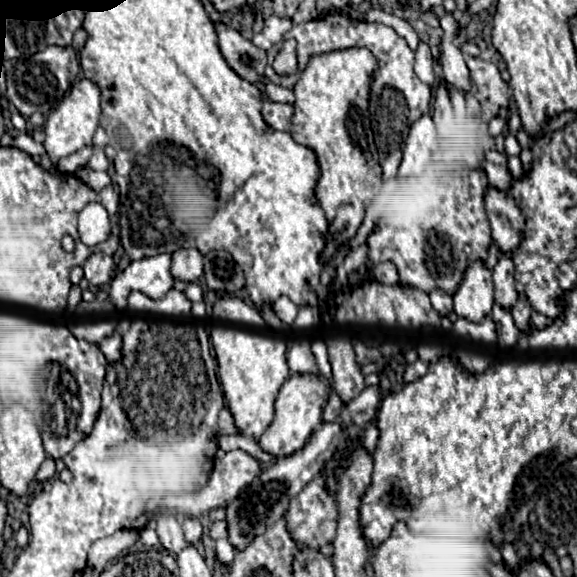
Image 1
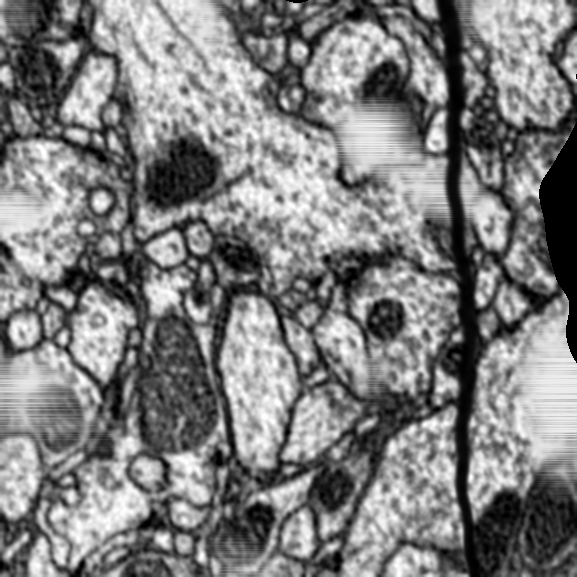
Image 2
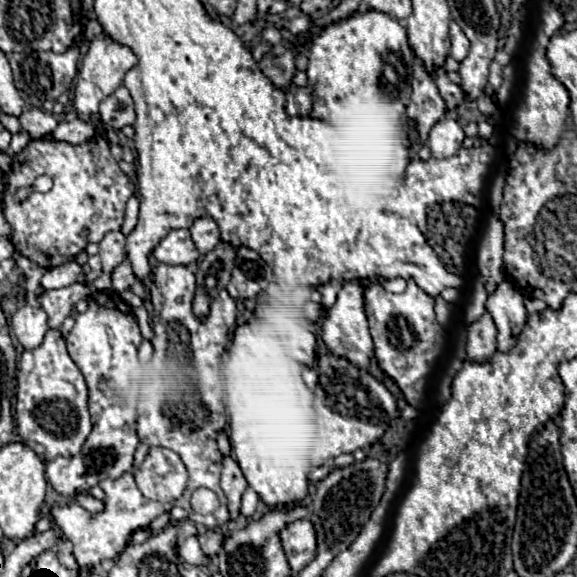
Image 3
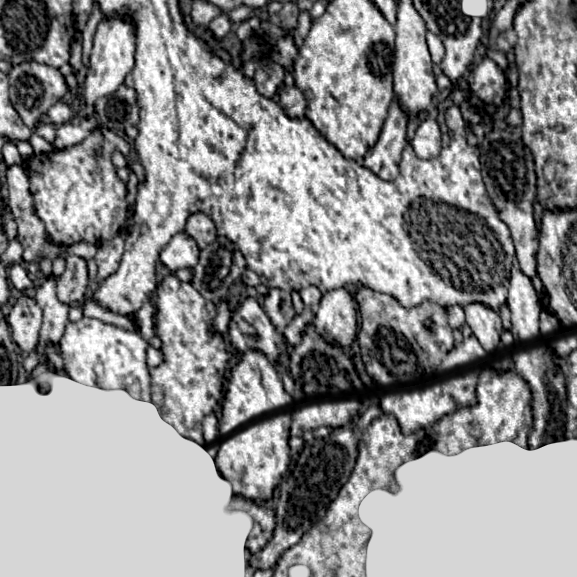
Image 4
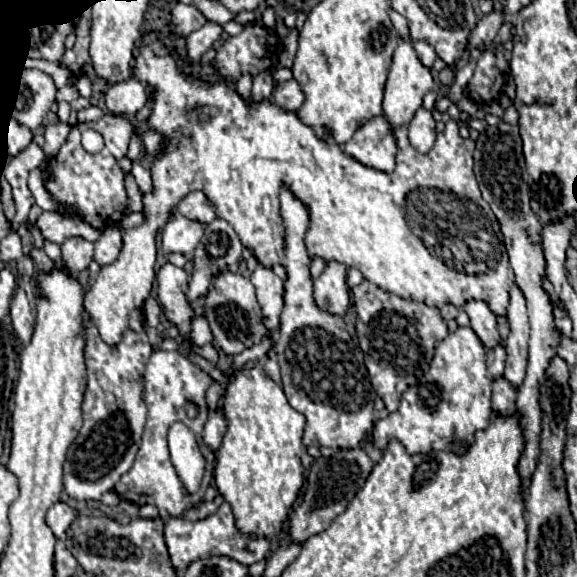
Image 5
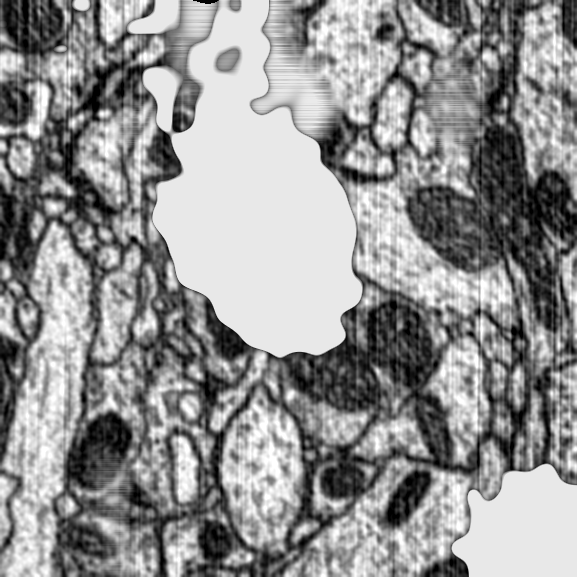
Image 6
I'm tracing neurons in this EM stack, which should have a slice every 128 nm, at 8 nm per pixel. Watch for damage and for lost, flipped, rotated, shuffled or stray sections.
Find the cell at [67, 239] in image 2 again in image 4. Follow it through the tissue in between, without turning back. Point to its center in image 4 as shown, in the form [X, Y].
[80, 198]

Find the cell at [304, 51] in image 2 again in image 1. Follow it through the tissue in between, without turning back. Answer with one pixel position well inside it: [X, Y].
[398, 98]

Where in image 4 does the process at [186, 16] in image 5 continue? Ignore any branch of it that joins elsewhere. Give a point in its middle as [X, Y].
[202, 12]

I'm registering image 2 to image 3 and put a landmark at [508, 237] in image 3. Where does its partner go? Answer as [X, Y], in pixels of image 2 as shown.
[512, 246]

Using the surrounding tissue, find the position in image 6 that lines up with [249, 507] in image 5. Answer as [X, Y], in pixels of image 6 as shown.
[249, 507]

